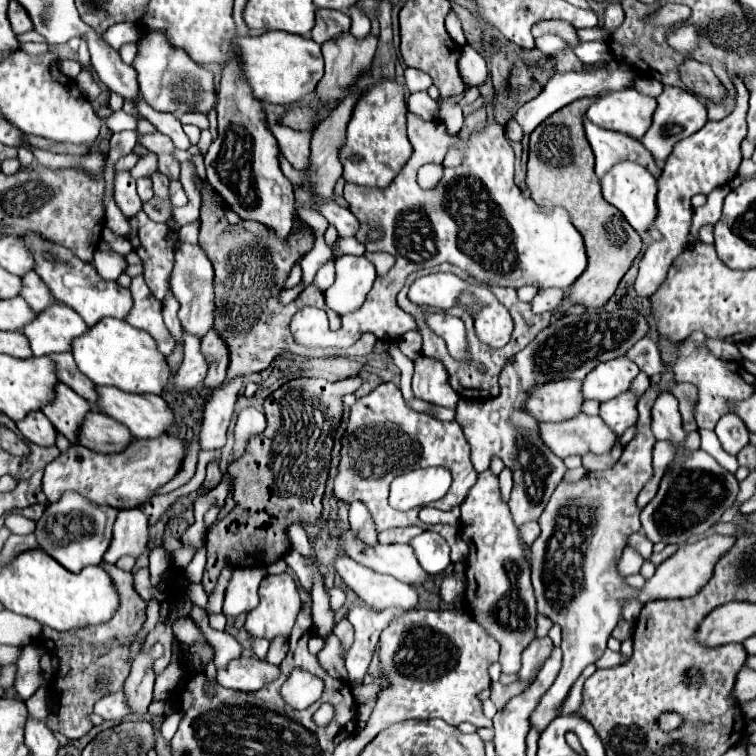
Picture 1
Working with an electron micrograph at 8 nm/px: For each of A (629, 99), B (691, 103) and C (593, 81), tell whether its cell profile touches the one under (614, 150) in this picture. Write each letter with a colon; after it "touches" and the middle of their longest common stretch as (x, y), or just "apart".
A: touches (611, 129)
B: touches (651, 154)
C: apart

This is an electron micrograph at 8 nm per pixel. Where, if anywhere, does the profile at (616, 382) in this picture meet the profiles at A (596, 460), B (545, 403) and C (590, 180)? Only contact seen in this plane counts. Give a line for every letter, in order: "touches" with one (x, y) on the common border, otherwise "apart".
A: apart
B: touches (581, 392)
C: apart

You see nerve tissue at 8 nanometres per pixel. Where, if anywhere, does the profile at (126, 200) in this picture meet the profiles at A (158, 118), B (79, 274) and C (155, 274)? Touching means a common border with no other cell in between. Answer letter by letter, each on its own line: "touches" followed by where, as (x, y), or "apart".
A: apart
B: apart
C: touches (135, 214)

